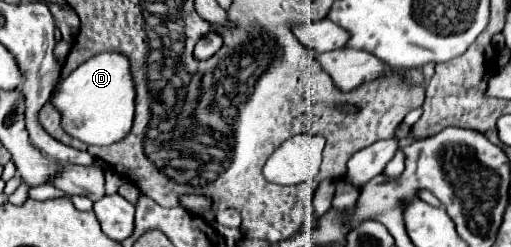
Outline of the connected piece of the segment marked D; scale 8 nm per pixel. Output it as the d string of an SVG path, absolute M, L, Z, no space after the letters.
M116 51L90 57L66 79L58 77L50 95L50 103L62 115L62 129L88 145L112 145L122 141L132 129L134 99L136 89L130 61L124 53Z

